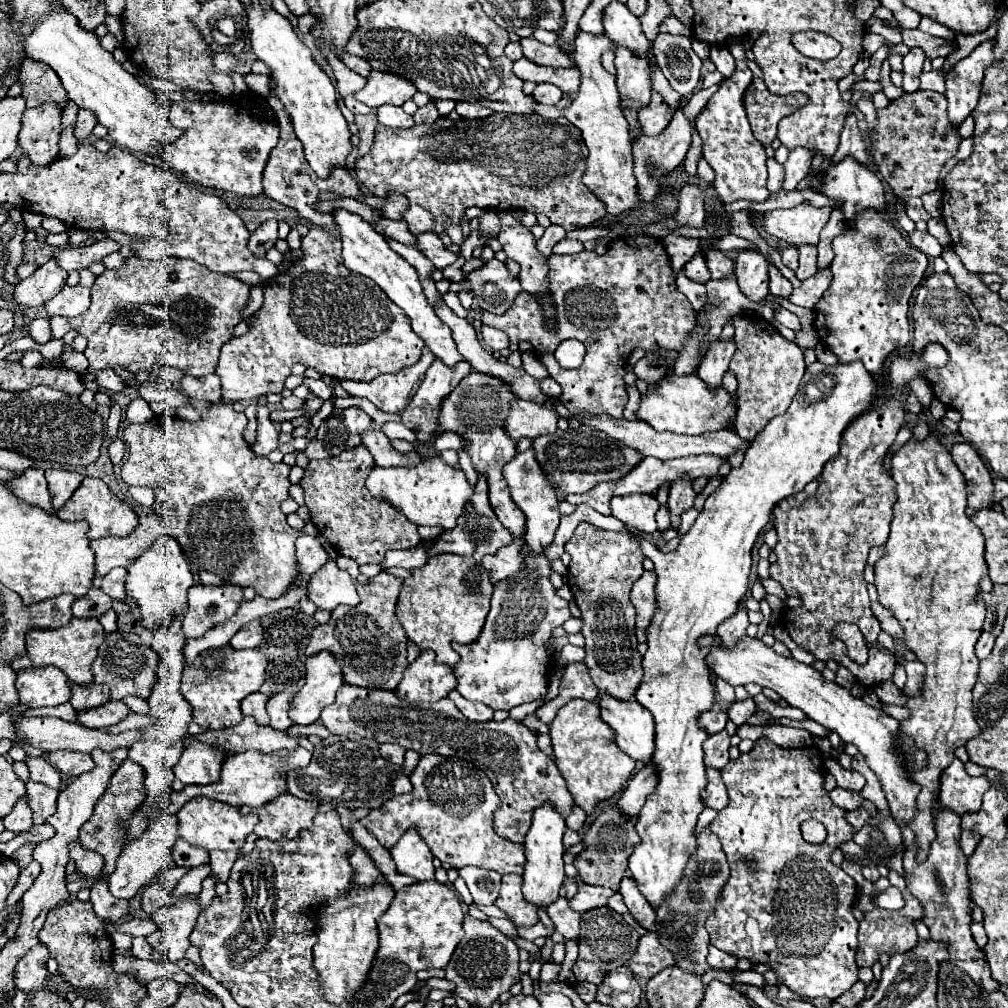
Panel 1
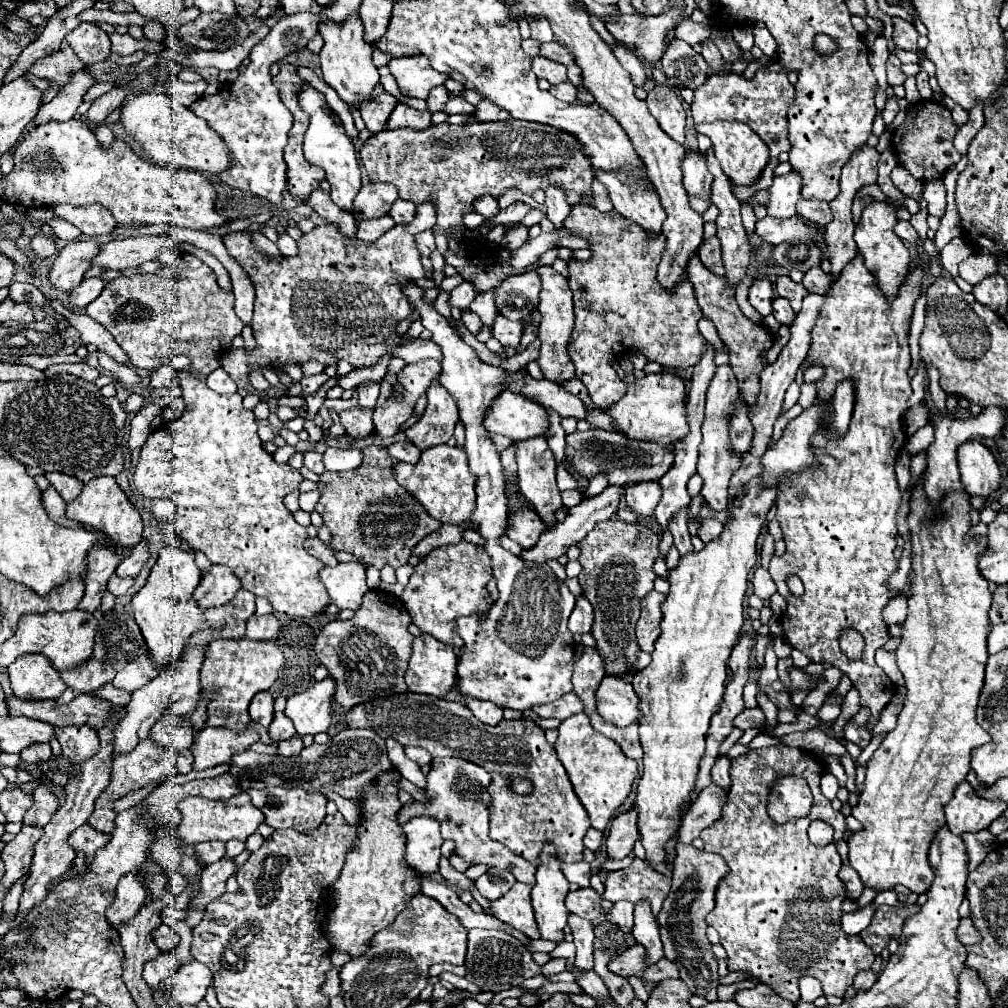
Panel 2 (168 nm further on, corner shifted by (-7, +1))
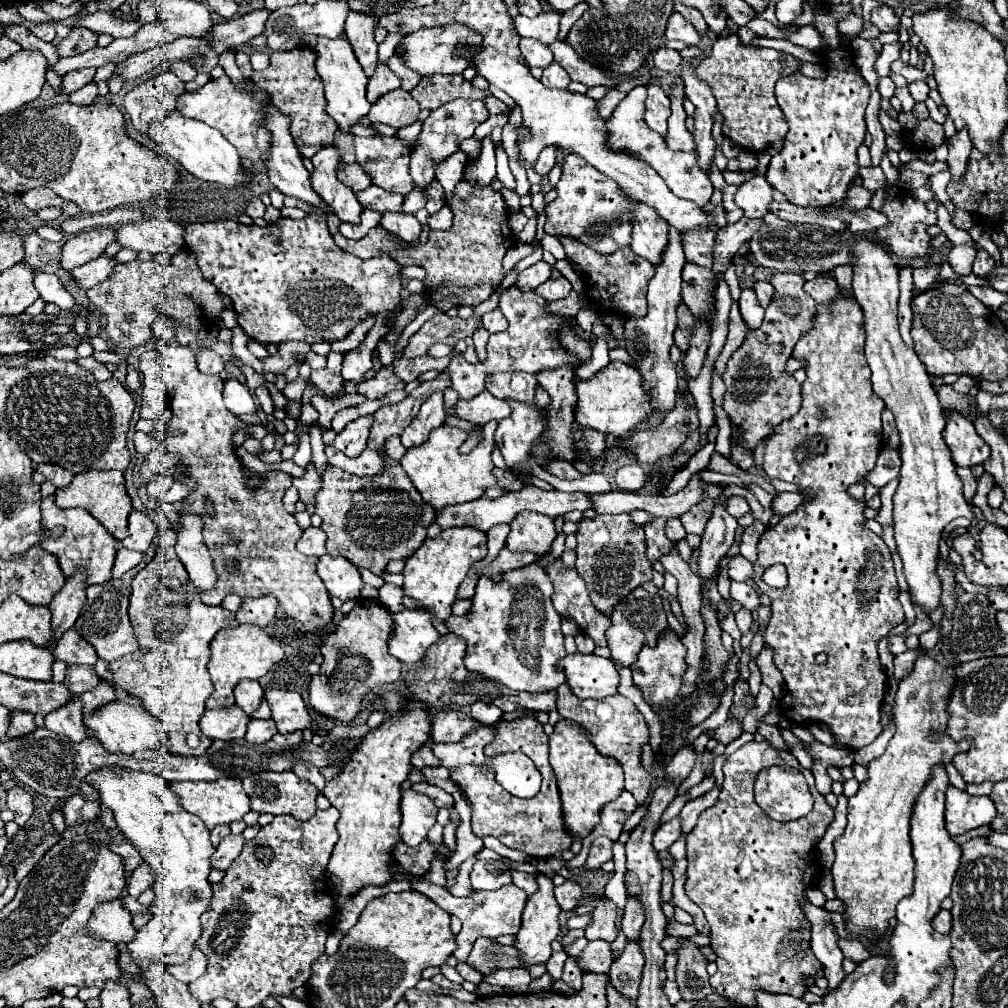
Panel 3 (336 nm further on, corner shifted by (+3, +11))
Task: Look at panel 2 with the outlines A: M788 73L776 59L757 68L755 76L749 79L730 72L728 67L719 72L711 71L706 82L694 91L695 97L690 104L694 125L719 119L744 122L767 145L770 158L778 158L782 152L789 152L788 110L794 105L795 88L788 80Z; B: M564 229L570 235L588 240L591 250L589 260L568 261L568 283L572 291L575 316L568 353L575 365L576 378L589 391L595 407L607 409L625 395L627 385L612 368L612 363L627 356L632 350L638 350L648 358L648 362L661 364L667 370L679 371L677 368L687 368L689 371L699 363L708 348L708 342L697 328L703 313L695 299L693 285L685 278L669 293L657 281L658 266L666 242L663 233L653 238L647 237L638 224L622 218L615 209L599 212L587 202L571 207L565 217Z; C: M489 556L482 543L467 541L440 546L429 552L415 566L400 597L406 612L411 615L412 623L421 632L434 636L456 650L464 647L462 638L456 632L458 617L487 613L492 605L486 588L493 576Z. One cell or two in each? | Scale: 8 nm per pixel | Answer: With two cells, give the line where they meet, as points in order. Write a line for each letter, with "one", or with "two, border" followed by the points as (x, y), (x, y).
A: one
B: one
C: one

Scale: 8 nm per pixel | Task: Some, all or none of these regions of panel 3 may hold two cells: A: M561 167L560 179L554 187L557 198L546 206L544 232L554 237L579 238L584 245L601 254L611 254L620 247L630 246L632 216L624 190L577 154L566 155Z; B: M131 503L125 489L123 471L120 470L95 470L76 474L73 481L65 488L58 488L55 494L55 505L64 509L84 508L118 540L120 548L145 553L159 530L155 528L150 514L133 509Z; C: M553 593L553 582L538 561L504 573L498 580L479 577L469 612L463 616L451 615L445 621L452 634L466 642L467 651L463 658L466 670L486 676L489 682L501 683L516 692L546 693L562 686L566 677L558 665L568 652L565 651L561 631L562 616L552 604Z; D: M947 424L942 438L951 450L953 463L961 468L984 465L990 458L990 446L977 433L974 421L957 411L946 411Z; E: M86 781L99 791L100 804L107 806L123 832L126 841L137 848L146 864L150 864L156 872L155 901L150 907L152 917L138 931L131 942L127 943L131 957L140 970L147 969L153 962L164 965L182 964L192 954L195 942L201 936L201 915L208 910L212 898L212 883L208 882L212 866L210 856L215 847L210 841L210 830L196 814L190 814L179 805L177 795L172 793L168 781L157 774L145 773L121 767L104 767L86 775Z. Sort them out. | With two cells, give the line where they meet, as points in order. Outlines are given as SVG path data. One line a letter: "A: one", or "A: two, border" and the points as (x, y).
A: one
B: two, border (132, 508), (127, 517), (127, 534), (118, 541)
C: one
D: one
E: one

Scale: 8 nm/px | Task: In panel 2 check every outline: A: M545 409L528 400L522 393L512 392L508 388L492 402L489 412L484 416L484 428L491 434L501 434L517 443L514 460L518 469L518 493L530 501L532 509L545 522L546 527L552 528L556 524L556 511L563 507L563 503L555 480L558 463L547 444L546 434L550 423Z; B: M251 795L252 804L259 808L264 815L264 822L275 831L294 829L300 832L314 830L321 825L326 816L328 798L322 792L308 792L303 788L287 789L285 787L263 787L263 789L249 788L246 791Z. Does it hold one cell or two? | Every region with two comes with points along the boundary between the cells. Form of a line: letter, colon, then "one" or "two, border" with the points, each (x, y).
A: two, border (545, 434), (542, 433), (526, 439), (520, 439), (516, 442)
B: one

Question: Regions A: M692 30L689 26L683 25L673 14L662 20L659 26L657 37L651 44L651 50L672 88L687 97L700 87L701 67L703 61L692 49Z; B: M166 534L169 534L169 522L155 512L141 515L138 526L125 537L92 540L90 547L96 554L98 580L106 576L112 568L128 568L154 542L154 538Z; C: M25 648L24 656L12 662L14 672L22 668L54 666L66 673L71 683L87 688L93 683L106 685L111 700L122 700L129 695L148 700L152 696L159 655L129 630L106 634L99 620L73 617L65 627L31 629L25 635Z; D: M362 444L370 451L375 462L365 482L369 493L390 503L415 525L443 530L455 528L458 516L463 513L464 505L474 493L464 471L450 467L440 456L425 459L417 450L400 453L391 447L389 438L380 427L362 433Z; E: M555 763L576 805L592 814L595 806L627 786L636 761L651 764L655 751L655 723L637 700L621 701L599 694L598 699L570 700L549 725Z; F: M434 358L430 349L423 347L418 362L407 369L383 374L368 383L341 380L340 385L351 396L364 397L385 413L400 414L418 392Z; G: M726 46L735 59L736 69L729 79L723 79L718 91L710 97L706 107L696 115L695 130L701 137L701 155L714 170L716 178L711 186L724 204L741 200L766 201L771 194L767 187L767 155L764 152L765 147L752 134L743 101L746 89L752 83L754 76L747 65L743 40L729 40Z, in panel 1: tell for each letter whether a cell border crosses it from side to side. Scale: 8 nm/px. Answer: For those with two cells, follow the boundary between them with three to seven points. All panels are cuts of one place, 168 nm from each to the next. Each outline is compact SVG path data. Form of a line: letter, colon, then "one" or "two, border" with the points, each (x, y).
A: two, border (659, 32), (675, 33), (690, 34)
B: one
C: two, border (106, 634), (97, 648), (97, 654), (90, 667), (93, 674), (93, 682)
D: two, border (424, 458), (417, 465), (375, 465)
E: two, border (597, 699), (601, 718), (613, 730), (615, 743), (636, 760)
F: one
G: one

